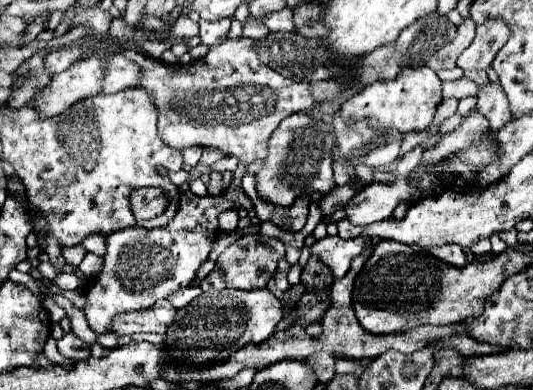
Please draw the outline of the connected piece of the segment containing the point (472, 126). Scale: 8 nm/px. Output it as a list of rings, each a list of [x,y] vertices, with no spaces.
[[[472,111],[468,117],[462,119],[462,123],[448,135],[442,137],[442,141],[434,147],[424,151],[420,165],[432,165],[442,161],[446,155],[464,149],[466,145],[470,145],[472,141],[480,139],[482,133],[488,131],[490,121],[480,113],[480,111]]]

